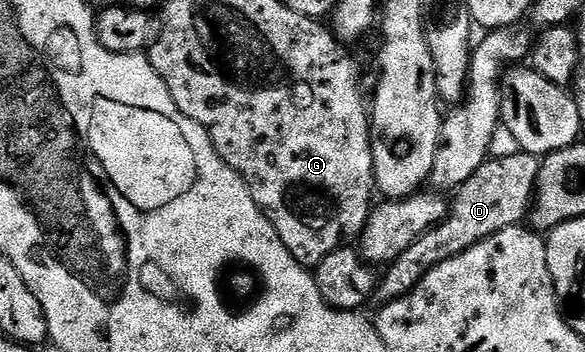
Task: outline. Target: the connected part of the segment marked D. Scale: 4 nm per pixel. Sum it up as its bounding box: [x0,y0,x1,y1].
[373,151,541,306]

